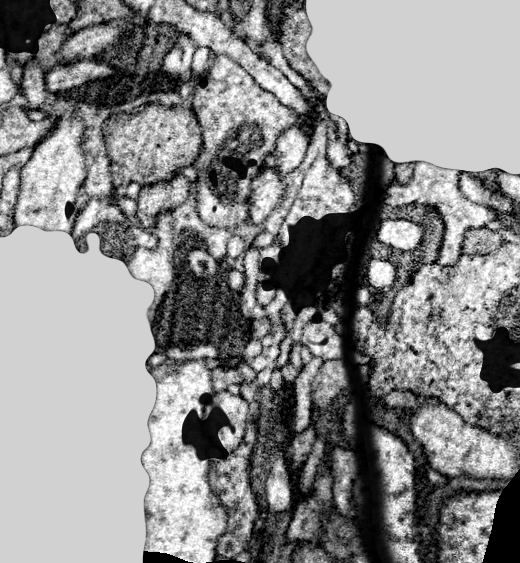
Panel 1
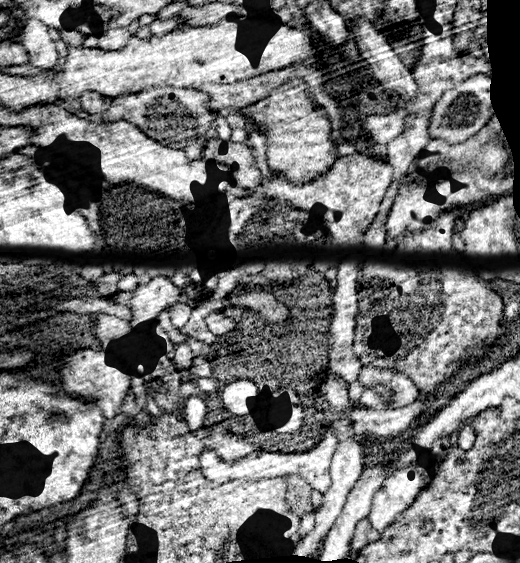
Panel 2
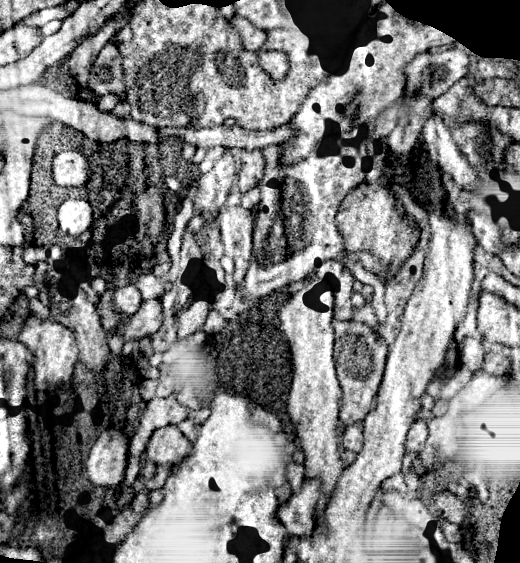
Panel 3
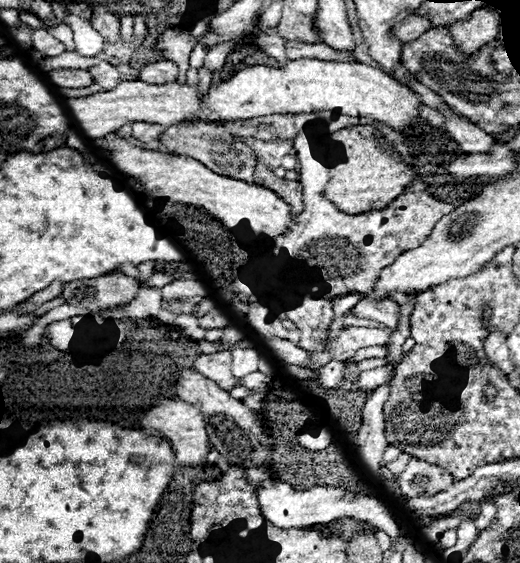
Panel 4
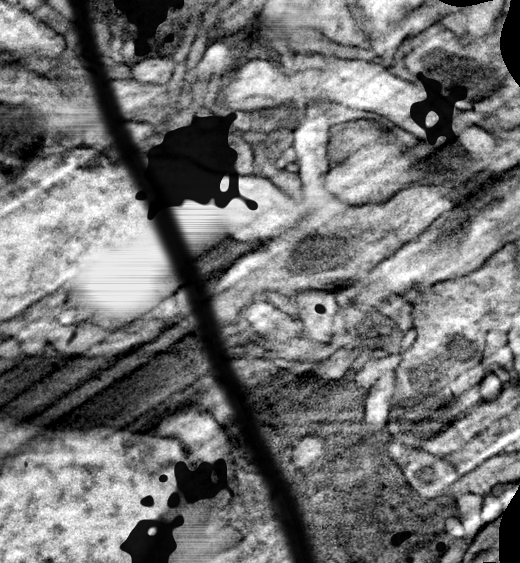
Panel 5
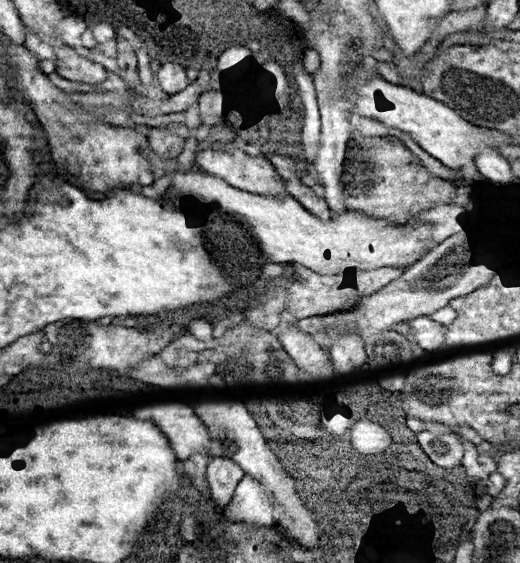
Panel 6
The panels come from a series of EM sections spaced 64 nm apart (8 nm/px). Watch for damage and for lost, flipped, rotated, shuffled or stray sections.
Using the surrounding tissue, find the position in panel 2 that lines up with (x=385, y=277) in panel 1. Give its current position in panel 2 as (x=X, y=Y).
(x=237, y=406)

